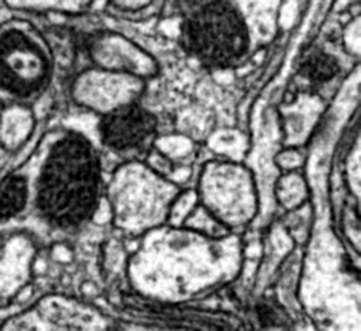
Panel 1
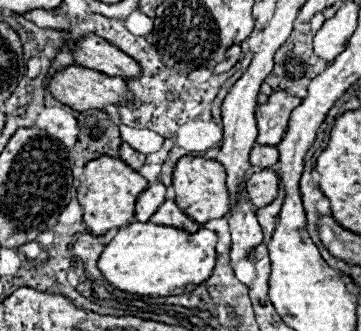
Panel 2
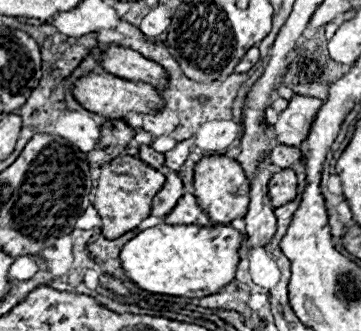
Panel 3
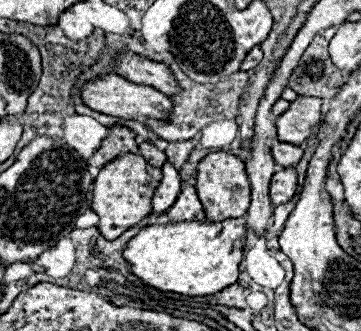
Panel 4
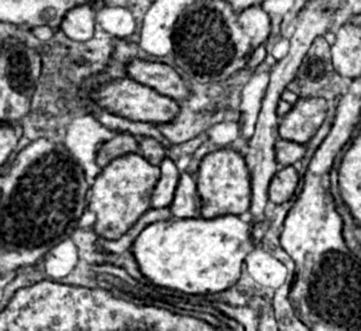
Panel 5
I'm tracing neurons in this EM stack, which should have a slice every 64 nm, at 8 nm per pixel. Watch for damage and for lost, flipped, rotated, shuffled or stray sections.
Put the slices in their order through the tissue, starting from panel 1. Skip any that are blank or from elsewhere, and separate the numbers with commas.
1, 2, 3, 4, 5

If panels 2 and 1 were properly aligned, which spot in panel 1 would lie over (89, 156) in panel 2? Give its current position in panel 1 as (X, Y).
(118, 159)

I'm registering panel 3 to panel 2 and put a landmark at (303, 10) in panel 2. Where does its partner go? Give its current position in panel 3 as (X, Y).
(319, 12)

